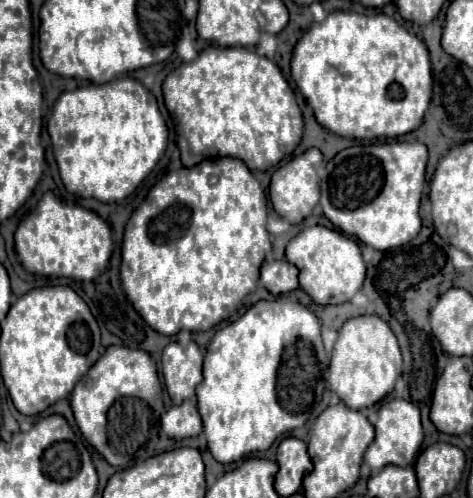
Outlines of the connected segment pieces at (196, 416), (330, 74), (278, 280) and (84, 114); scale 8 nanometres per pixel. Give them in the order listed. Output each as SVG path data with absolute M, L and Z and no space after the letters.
M184 401L182 405L174 405L170 411L166 411L162 415L162 429L170 439L196 437L202 431L202 419L196 403Z
M332 11L322 23L312 27L298 39L290 59L292 77L312 107L316 121L330 133L354 139L398 137L420 127L432 97L432 67L424 43L398 25L392 17L376 13Z
M266 261L260 271L262 285L272 295L282 295L298 289L298 271L288 261Z
M120 77L104 85L86 85L76 91L62 93L48 121L48 135L54 145L54 157L66 191L84 199L94 197L102 203L116 203L128 197L154 169L166 149L168 127L160 115L154 95L140 81L132 77Z

